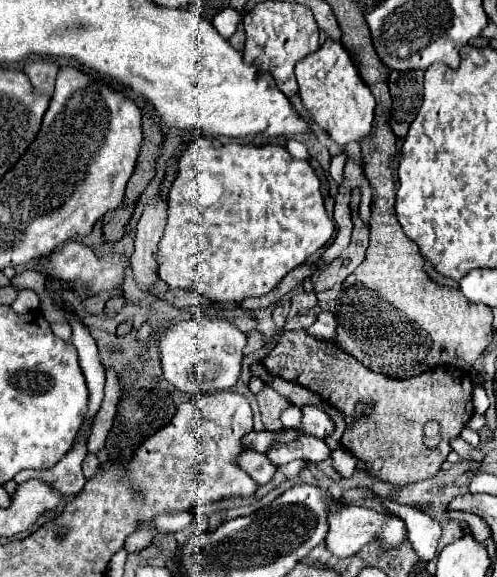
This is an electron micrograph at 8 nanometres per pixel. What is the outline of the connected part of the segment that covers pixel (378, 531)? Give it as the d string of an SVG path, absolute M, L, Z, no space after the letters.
M341 505L335 513L331 513L327 517L327 523L329 523L329 531L325 537L325 545L331 551L331 555L335 555L335 557L351 557L353 553L357 553L365 545L369 545L375 537L383 539L383 551L385 551L389 547L399 545L407 535L405 523L401 519L385 517L377 511L361 507L361 505Z

